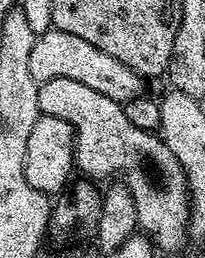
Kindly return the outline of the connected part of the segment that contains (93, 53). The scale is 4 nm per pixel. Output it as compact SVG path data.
M55 29L37 35L34 49L30 49L30 77L34 77L38 84L54 81L54 77L70 77L70 81L79 81L81 85L102 93L102 97L110 97L121 105L140 97L145 83L137 71L122 65L118 57L102 53L102 49L90 45L90 41L82 41L82 37L74 37L74 33L62 33Z

